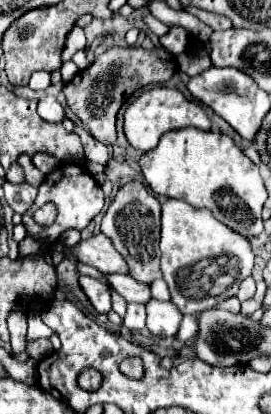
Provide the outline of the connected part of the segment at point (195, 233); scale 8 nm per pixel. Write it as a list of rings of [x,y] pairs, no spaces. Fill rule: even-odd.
[[[167,199],[161,207],[161,271],[163,279],[171,293],[171,303],[187,315],[187,313],[201,313],[203,309],[211,309],[225,299],[237,295],[239,283],[251,275],[253,269],[253,251],[249,239],[227,229],[221,221],[213,217],[207,209],[195,209],[185,201]],[[219,257],[235,257],[237,265],[235,271],[225,271],[221,265],[215,263]],[[203,261],[207,267],[203,271],[193,271],[193,267]],[[213,265],[213,267],[209,267]],[[205,297],[217,297],[217,301],[201,301]]]

